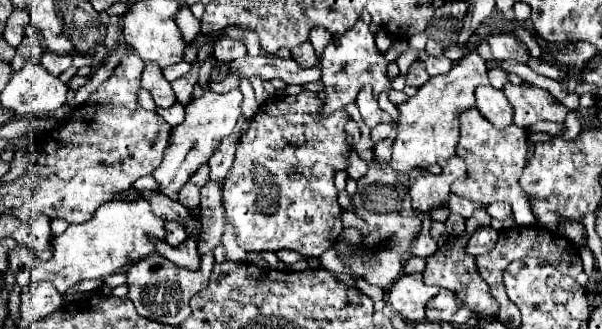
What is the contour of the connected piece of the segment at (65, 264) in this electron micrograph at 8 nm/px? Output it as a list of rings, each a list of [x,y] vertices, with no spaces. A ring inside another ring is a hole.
[[[145,200],[109,202],[97,208],[95,216],[85,224],[69,224],[69,228],[53,238],[53,256],[33,268],[33,282],[53,282],[59,294],[65,294],[85,278],[105,278],[115,274],[153,252],[147,236],[165,238],[163,220],[151,214]]]

